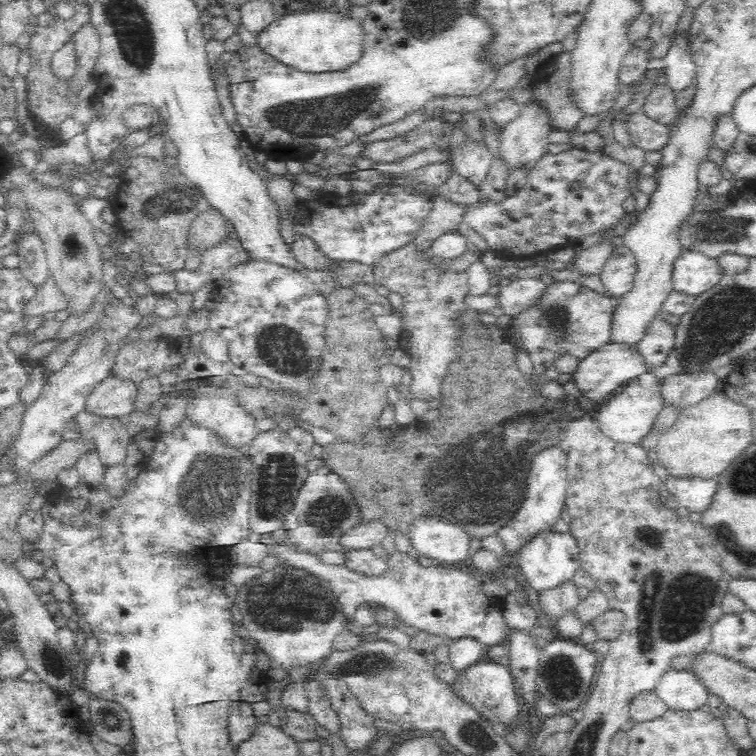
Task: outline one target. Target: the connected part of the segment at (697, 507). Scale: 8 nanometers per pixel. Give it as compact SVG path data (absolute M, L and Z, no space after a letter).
M672 478L664 482L662 490L670 493L678 507L686 508L692 514L704 514L718 492L716 480L698 478Z

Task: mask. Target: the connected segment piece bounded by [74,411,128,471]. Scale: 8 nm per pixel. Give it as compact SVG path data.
M82 411L74 417L74 422L82 435L96 439L98 461L105 471L125 469L128 434L118 419L99 419Z

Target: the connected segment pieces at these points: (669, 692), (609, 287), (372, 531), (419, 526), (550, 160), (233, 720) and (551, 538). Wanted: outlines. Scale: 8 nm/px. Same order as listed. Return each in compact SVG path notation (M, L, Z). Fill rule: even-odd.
M673 668L664 672L653 691L668 709L682 712L702 708L709 696L694 674Z
M624 245L613 247L611 251L599 277L605 294L614 301L630 290L637 268L634 256Z
M380 523L358 525L342 534L340 538L336 538L336 546L346 555L348 552L370 549L380 544L387 535L386 527Z
M419 517L413 521L406 537L421 559L436 559L454 565L468 558L470 538L456 525L436 517Z
M572 147L571 149L563 152L548 152L546 151L538 162L535 162L528 168L528 180L526 181L526 186L514 197L506 198L502 200L494 200L483 198L476 204L468 205L462 212L463 227L472 228L482 237L482 240L490 247L489 250L494 252L500 252L504 256L513 257L530 257L537 256L548 250L554 250L558 247L575 246L580 238L586 238L586 236L594 236L594 234L604 234L605 232L610 232L612 228L616 228L621 223L624 222L626 218L626 210L624 209L624 200L632 196L632 189L630 188L630 173L631 166L622 162L622 160L615 159L613 156L608 156L606 153L602 152L586 152L582 148Z
M234 702L234 704L230 704L227 735L232 747L237 748L240 744L246 743L254 734L258 725L259 722L256 716L250 710L250 704L246 704L246 702Z
M554 531L540 536L522 550L518 562L522 569L521 582L530 584L530 589L533 588L539 595L558 589L562 584L570 583L574 573L580 572L579 548L570 532L560 534Z

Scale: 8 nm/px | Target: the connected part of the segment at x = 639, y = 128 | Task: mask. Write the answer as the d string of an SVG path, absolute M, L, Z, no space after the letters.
M643 113L635 114L626 124L627 131L632 137L632 143L643 153L652 150L661 151L670 144L672 127L661 124Z

